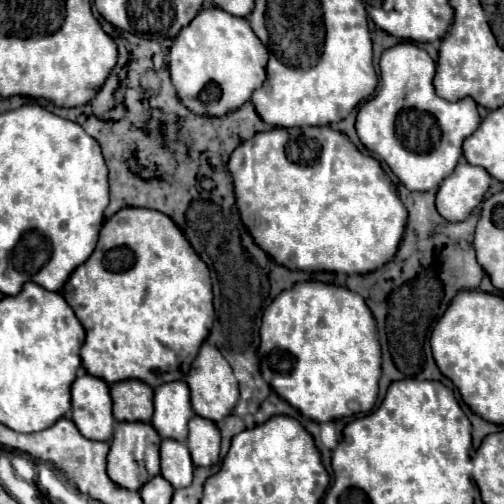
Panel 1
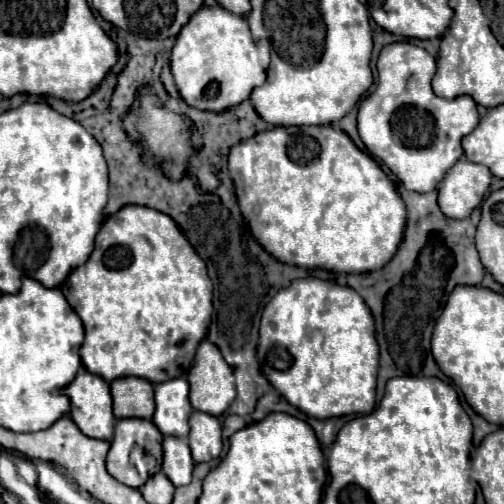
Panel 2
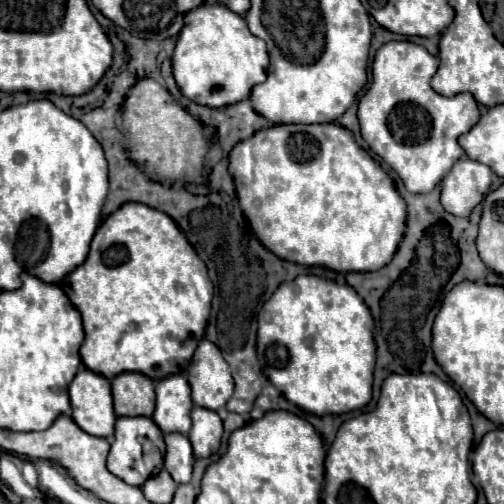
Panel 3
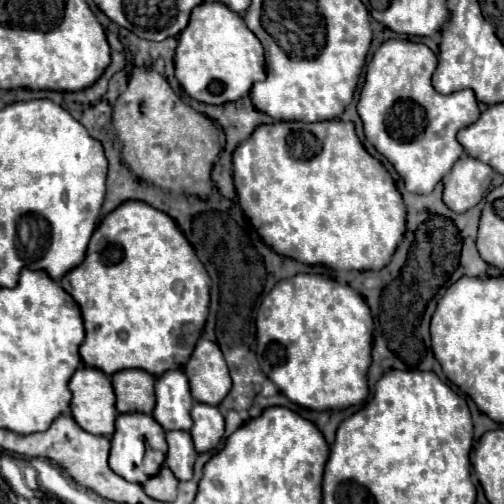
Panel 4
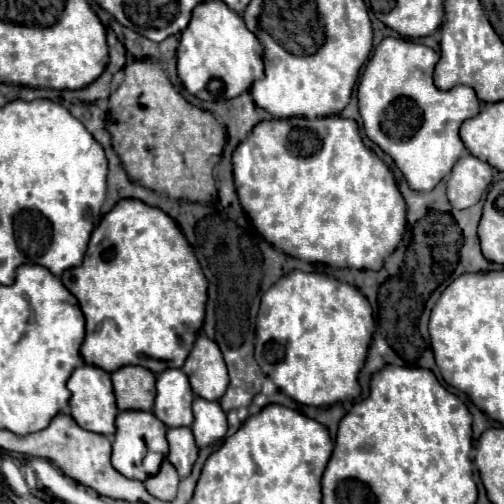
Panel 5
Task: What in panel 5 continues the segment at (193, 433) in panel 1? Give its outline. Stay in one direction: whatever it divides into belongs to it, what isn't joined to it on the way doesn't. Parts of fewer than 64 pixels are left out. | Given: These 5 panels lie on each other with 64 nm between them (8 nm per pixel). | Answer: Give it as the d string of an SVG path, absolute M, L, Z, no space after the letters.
M194 398L192 404L194 412L194 424L192 432L196 436L198 448L206 448L216 444L218 440L224 438L228 424L226 424L226 414L222 412L218 402L208 402L204 398Z

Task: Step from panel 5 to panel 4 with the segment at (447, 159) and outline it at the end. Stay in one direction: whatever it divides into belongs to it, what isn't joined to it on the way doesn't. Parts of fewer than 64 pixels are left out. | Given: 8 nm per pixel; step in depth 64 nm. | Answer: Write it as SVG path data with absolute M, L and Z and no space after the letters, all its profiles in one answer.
M386 40L372 56L372 62L368 64L366 82L358 100L358 114L364 124L364 136L374 148L394 166L394 170L402 176L406 190L416 194L428 194L434 190L434 186L452 170L452 164L462 156L464 148L456 140L458 130L474 124L480 116L478 100L472 90L460 90L454 94L438 94L432 88L432 74L438 66L438 58L434 52L424 46L410 40Z

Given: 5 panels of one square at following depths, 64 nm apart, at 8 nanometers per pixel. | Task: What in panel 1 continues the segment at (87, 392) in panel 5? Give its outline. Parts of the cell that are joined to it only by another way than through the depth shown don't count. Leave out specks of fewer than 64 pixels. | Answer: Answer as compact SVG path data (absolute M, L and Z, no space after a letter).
M92 374L78 376L71 387L71 409L72 420L82 436L104 442L112 438L112 398L104 380Z

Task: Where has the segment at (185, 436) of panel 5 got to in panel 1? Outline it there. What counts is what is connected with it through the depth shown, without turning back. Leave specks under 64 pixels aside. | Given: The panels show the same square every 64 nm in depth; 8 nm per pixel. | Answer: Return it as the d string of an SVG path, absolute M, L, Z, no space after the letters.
M162 440L160 468L160 474L172 484L172 488L186 488L188 484L192 484L194 464L184 442Z

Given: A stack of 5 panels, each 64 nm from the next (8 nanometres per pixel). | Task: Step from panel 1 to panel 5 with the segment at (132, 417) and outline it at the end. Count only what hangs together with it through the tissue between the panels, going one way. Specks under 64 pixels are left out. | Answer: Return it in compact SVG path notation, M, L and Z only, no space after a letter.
M124 366L112 372L118 410L152 410L156 396L154 382L154 374L140 366Z

